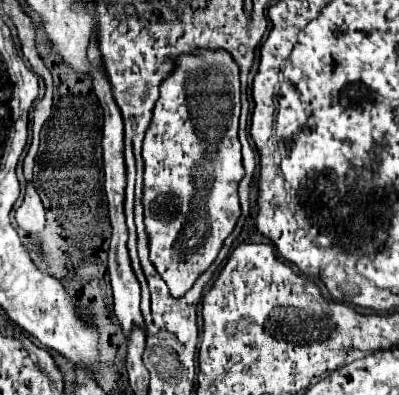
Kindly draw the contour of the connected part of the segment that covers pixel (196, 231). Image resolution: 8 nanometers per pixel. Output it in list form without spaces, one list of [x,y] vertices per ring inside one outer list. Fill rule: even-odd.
[[[201,49],[189,55],[181,55],[177,59],[175,73],[161,85],[161,95],[153,109],[153,121],[143,139],[143,159],[147,161],[143,207],[151,263],[165,279],[173,297],[181,297],[185,291],[189,291],[195,279],[213,263],[223,241],[233,231],[241,215],[237,185],[245,171],[241,165],[241,143],[237,139],[239,109],[239,67],[223,49]]]

